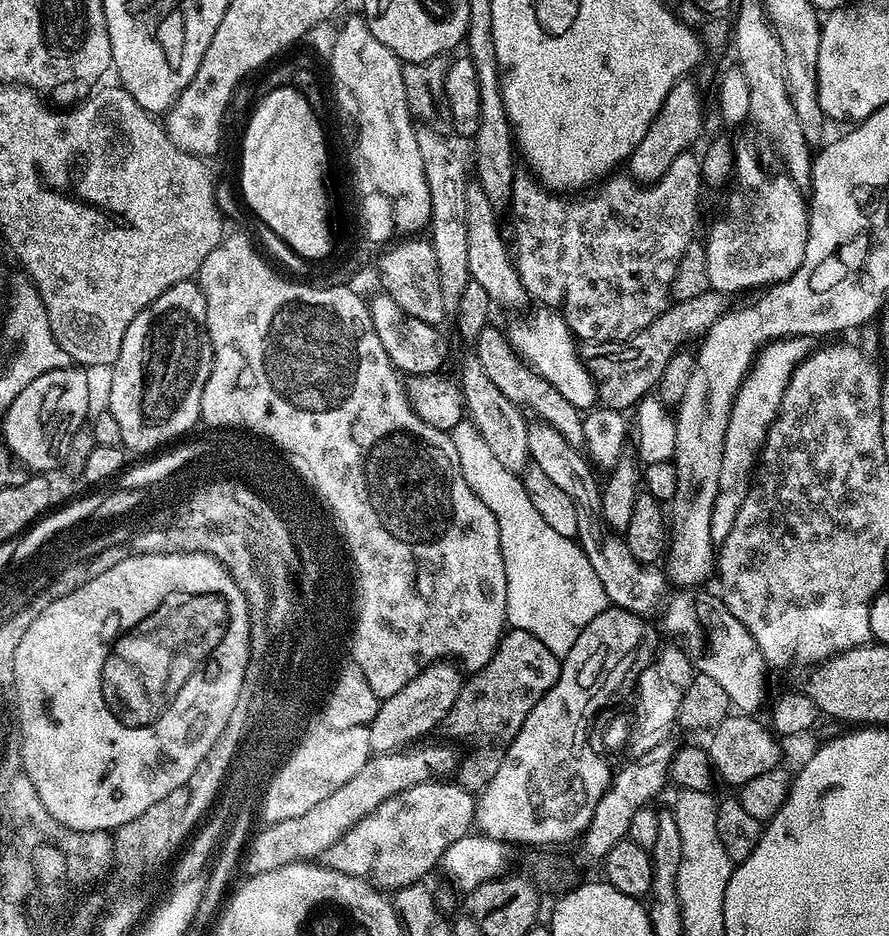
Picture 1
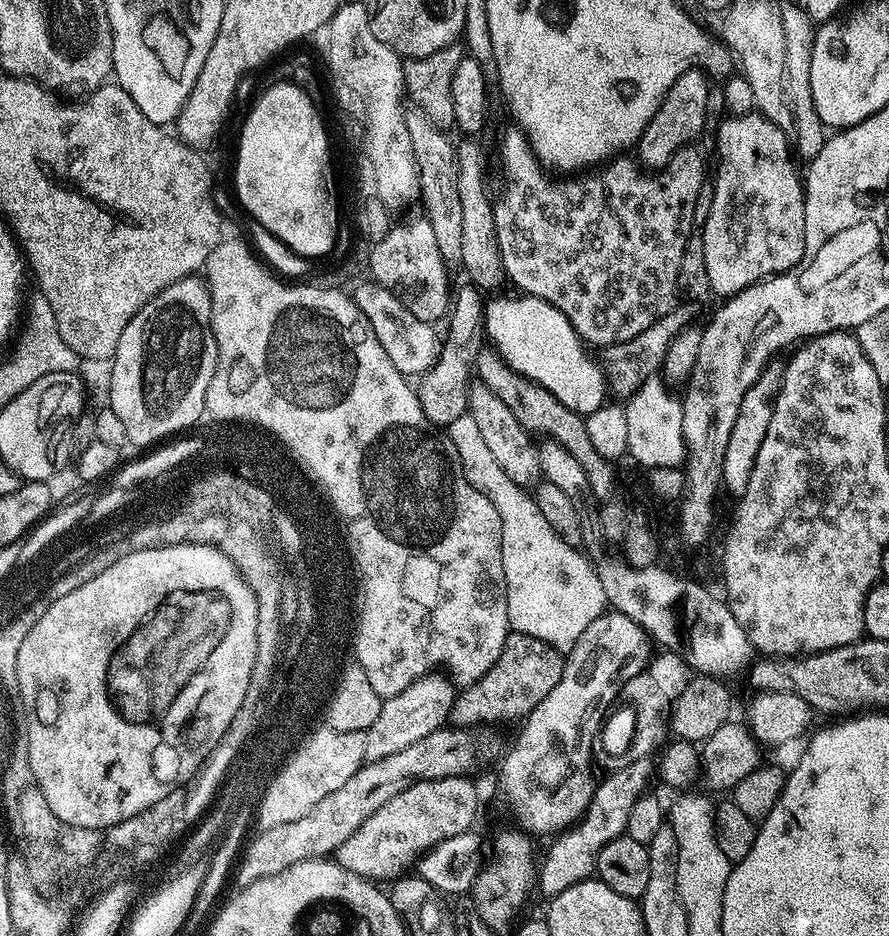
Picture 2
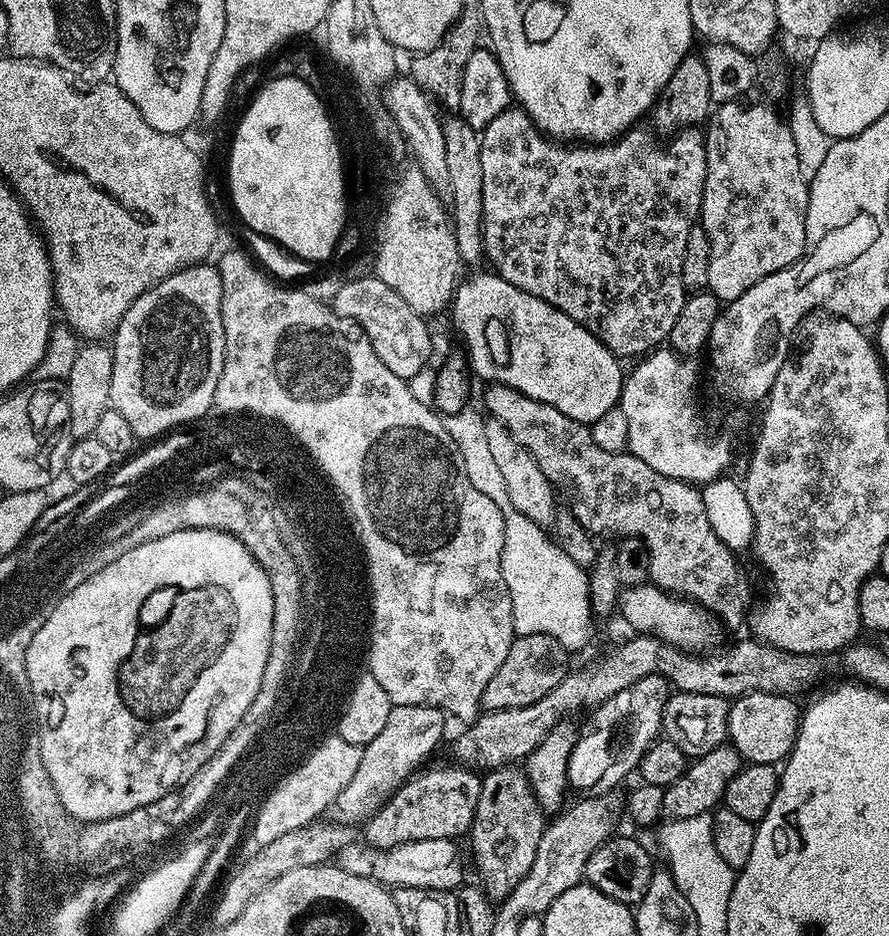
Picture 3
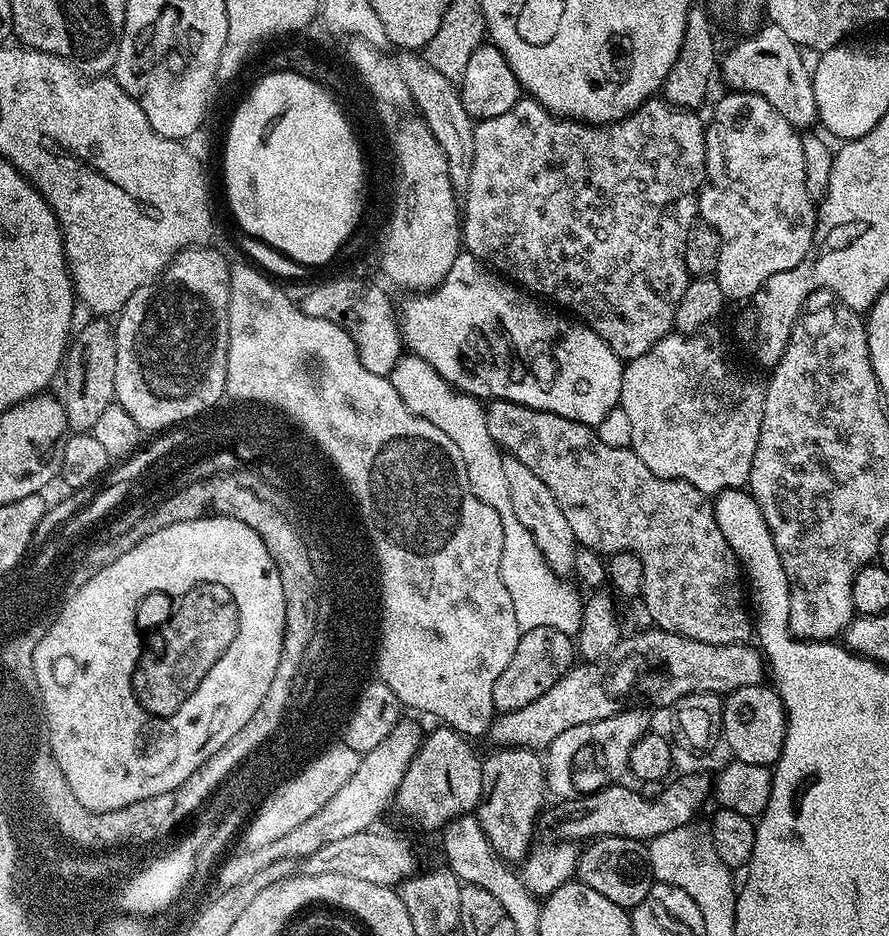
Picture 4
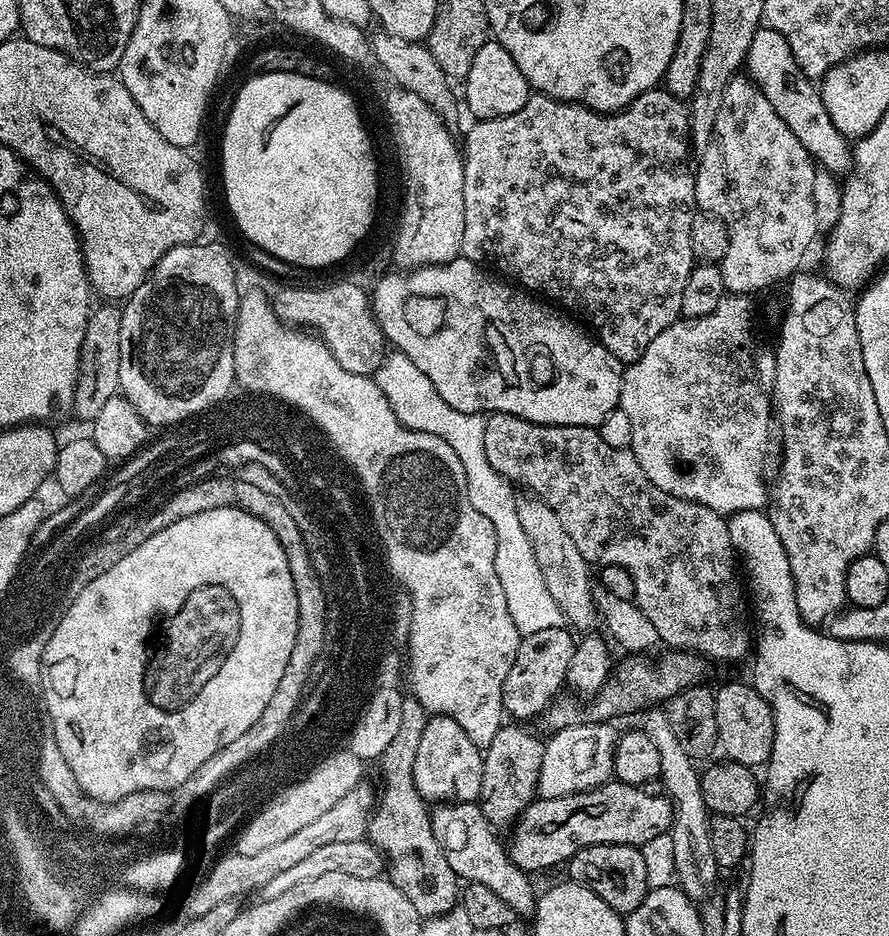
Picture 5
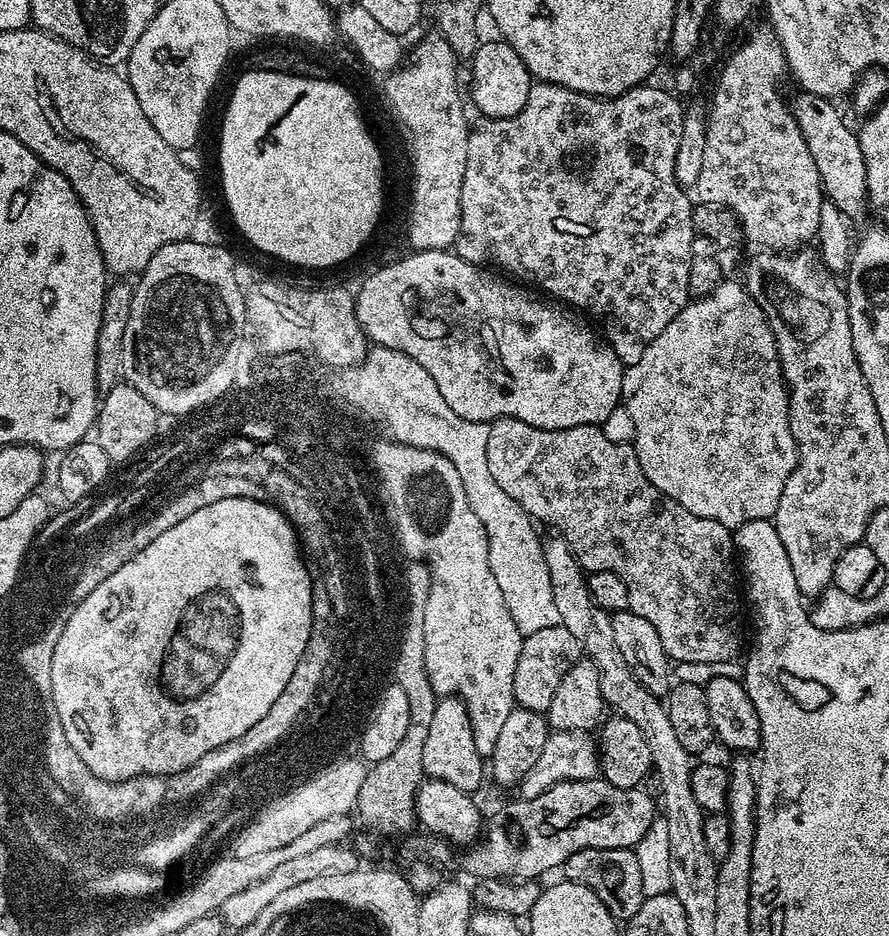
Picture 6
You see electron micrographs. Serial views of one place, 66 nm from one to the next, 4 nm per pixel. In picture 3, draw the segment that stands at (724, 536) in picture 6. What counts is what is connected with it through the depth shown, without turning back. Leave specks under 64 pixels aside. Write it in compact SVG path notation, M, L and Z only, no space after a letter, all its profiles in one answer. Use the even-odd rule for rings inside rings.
M492 382L485 388L488 389L484 392L483 411L491 419L502 422L506 430L510 430L510 434L531 454L534 462L538 462L542 474L546 474L551 484L557 489L569 488L576 495L576 501L570 504L570 511L589 534L596 538L637 536L648 551L648 575L651 583L678 597L691 598L732 628L745 623L750 612L748 584L736 565L737 557L721 542L718 534L714 534L710 518L706 518L704 494L699 487L689 484L687 480L675 480L650 470L642 458L627 450L602 450L602 446L594 442L594 434L589 425L574 418L566 418L562 410L554 410L554 406L546 402L538 402L505 384Z

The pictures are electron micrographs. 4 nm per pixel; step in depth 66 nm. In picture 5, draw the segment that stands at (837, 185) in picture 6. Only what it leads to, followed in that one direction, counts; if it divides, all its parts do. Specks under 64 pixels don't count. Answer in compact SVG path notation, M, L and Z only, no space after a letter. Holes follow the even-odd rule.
M761 26L754 34L754 42L748 51L746 61L747 75L766 94L770 106L778 110L778 118L794 130L798 142L806 146L806 150L812 155L813 161L823 171L831 172L833 176L840 178L852 171L852 149L849 137L843 136L830 120L830 114L826 111L826 102L822 102L820 89L808 75L798 66L794 54L790 50L790 42L778 30L767 26Z

